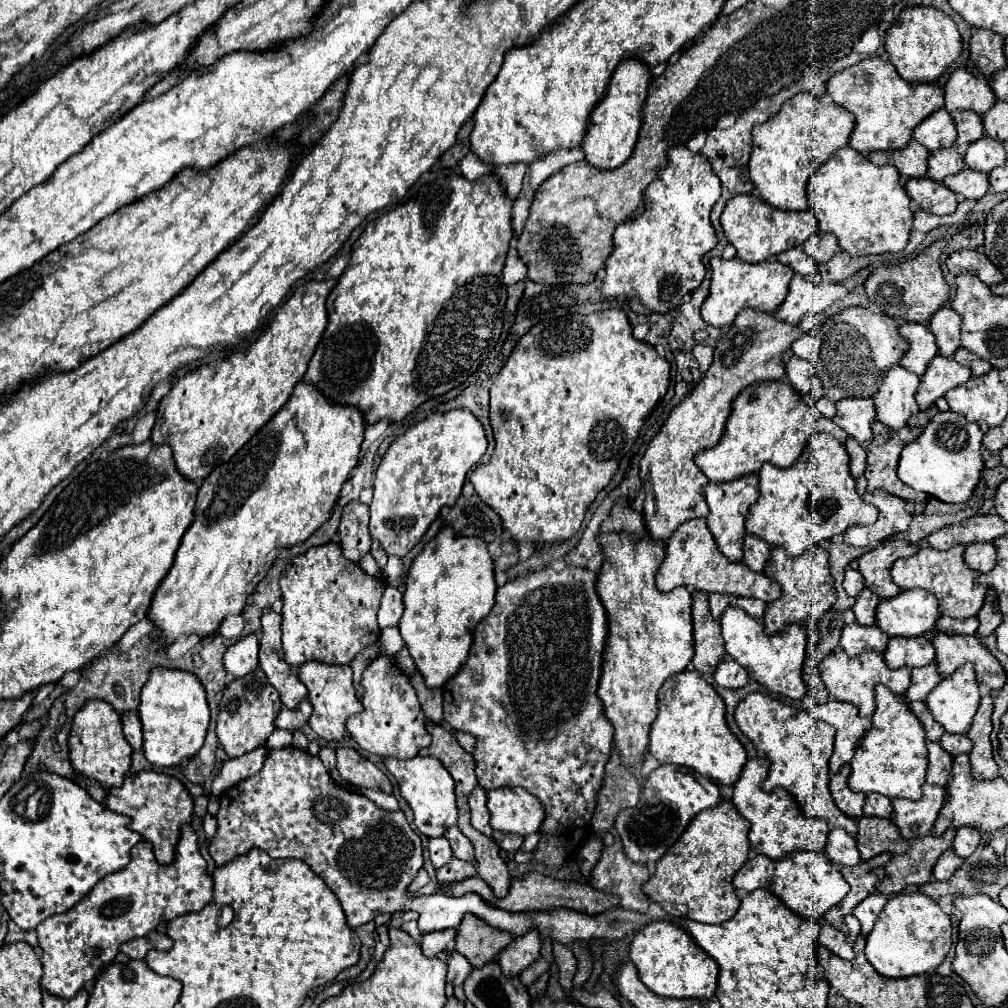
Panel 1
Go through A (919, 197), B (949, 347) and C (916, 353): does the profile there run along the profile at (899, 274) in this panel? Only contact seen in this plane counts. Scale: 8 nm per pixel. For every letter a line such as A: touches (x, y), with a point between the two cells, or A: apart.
A: apart
B: touches (935, 312)
C: touches (916, 322)

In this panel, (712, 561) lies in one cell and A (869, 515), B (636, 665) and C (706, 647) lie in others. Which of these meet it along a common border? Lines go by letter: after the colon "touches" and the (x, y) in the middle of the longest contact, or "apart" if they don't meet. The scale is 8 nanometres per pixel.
A: touches (760, 538)
B: touches (657, 572)
C: touches (701, 591)

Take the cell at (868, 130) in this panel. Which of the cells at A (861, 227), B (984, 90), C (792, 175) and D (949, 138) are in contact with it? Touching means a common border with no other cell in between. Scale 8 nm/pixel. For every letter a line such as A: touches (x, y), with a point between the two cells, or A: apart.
A: touches (857, 150)
B: touches (944, 98)
C: touches (852, 114)
D: touches (924, 119)

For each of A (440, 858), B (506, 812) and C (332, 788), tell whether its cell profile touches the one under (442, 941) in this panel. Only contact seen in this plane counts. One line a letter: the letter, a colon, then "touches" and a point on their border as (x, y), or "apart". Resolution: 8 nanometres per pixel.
A: apart
B: apart
C: touches (439, 930)

